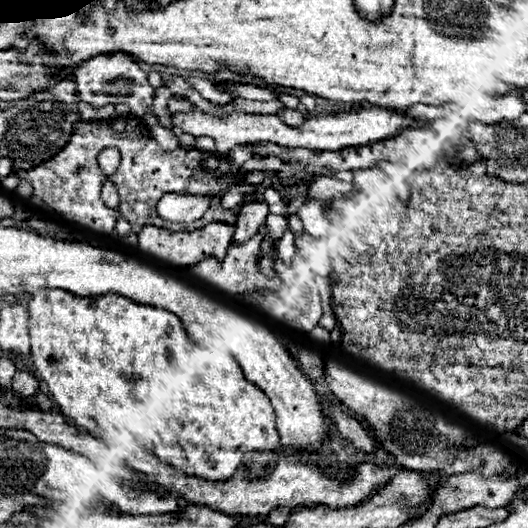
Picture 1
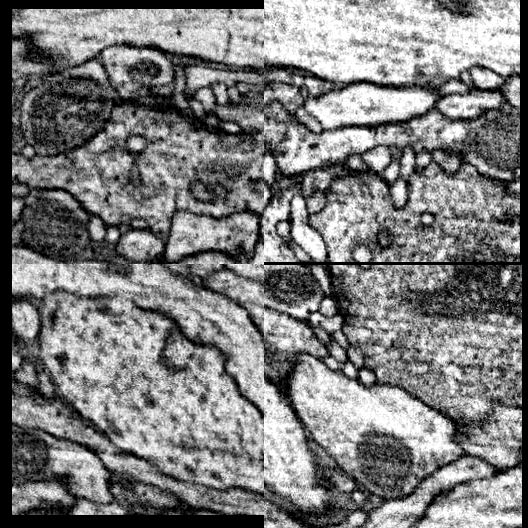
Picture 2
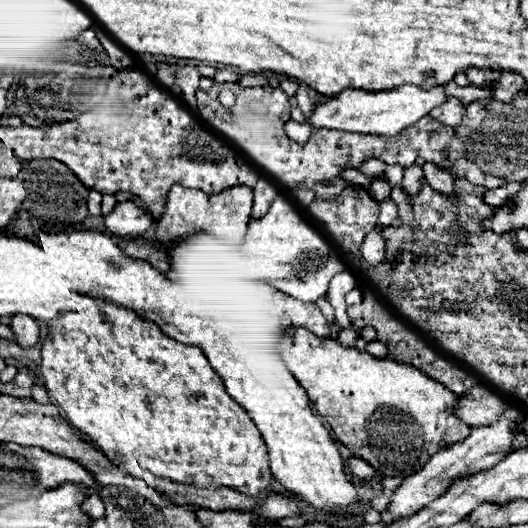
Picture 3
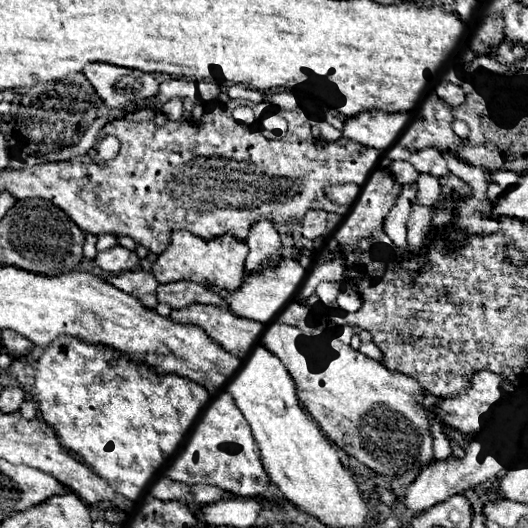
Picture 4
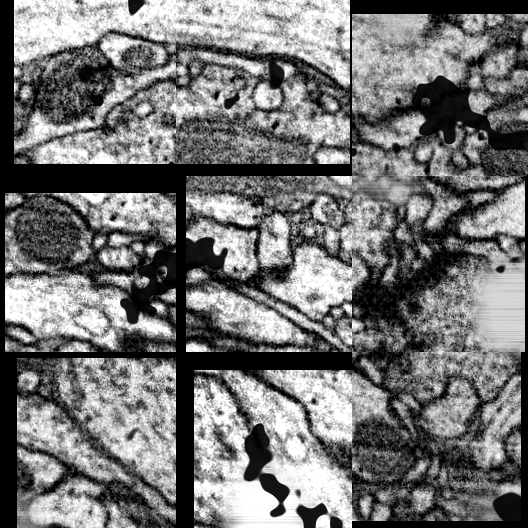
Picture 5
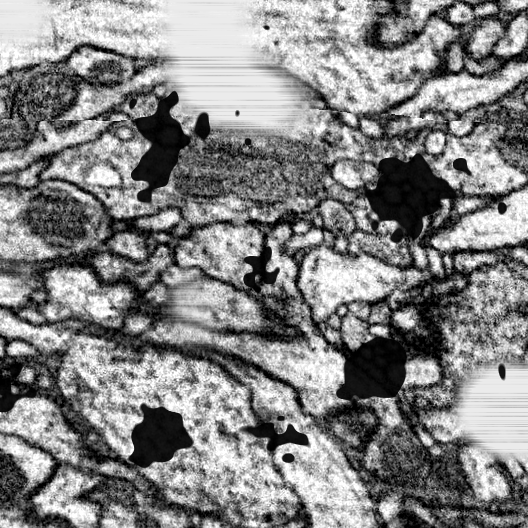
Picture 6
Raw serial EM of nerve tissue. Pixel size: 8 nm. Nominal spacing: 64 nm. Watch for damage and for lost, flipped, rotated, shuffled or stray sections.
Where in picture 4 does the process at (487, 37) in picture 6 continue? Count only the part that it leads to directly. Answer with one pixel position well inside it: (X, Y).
(489, 36)

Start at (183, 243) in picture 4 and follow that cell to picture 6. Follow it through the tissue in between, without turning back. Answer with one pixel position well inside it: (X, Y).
(231, 254)

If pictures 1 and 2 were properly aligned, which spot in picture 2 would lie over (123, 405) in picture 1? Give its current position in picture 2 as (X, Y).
(129, 399)

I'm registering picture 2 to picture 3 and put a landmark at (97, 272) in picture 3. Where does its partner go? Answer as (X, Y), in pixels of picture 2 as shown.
(106, 276)

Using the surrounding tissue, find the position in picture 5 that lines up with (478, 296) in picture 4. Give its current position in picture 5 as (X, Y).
(470, 312)

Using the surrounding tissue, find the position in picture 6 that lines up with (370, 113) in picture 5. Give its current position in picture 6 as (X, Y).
(356, 100)

